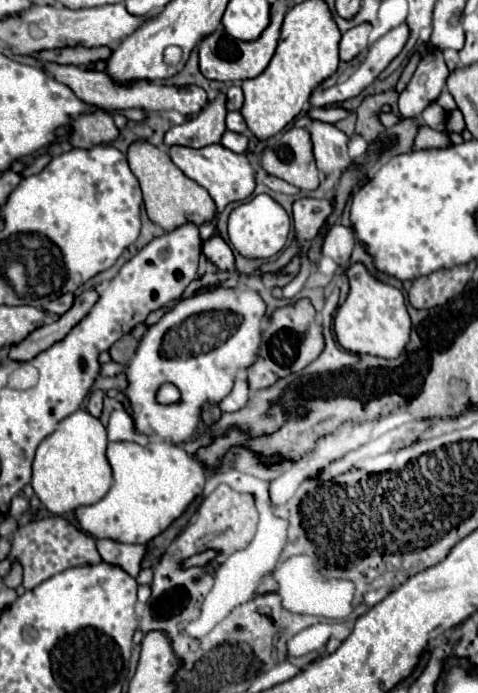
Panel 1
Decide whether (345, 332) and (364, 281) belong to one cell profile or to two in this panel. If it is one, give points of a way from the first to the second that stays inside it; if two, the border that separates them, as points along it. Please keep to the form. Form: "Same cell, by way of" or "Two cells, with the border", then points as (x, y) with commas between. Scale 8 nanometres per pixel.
Same cell, by way of (343, 331)

